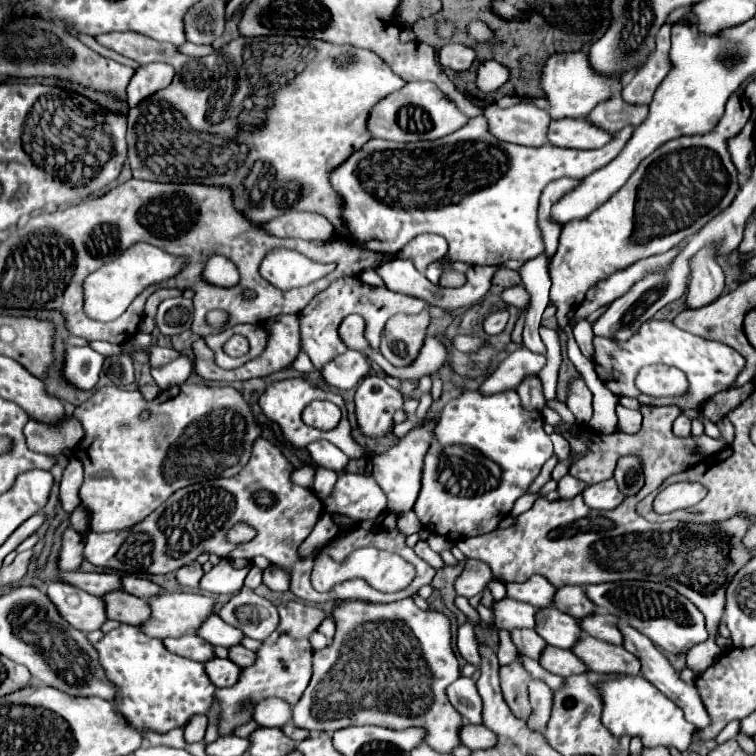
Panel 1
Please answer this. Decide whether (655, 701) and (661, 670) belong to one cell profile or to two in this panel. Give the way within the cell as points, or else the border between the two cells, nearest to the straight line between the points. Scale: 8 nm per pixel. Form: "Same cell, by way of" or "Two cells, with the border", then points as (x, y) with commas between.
Two cells, with the border (639, 675), (646, 678), (650, 684), (653, 684), (662, 694), (668, 696), (674, 704), (677, 704), (683, 710), (686, 720), (694, 724), (697, 729)

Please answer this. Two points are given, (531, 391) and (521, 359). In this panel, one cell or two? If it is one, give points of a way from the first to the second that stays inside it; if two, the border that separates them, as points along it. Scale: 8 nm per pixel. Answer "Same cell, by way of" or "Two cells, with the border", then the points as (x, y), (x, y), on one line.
Two cells, with the border (516, 389), (522, 383), (522, 380), (526, 378), (526, 376), (537, 374)

